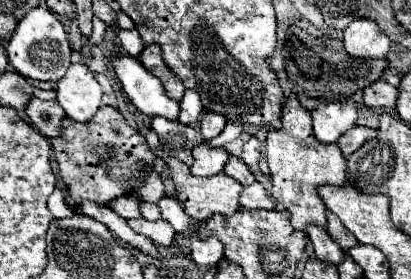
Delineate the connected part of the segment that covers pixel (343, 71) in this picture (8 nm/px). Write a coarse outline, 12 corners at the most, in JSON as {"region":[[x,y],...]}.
{"region":[[286,33],[288,79],[326,101],[378,81],[388,61],[354,59],[334,37]]}

